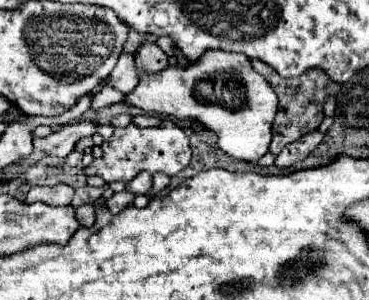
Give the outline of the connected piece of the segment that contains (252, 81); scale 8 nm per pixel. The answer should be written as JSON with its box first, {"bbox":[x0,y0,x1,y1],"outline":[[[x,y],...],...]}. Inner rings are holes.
{"bbox":[125,50,279,162],"outline":[[[209,50],[201,56],[201,60],[197,64],[187,64],[187,68],[167,66],[165,70],[161,70],[157,74],[141,74],[137,88],[131,94],[127,94],[125,104],[147,110],[147,112],[169,114],[175,118],[197,118],[199,122],[203,122],[209,130],[213,130],[219,136],[217,146],[227,156],[231,156],[235,160],[253,162],[269,152],[269,142],[273,138],[271,126],[273,126],[273,120],[277,114],[279,100],[277,100],[277,94],[271,88],[271,84],[251,68],[249,58],[245,58],[243,54],[233,54],[233,52]],[[217,78],[221,78],[223,82],[229,82],[229,78],[231,78],[231,80],[239,80],[243,84],[245,102],[239,110],[231,112],[217,102],[205,100],[195,90],[199,82],[203,82],[203,80],[215,82]]]}

